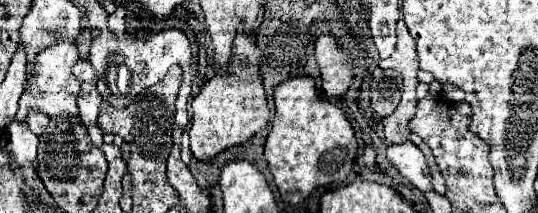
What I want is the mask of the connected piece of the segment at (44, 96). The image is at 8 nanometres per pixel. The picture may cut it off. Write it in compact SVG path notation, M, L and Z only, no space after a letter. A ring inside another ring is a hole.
M57 41L45 51L41 51L35 59L35 71L37 75L29 81L29 97L27 99L27 111L37 109L45 113L49 119L65 117L69 123L77 121L77 93L79 93L79 83L75 81L71 69L79 61L79 51L77 45L67 43L67 41Z

